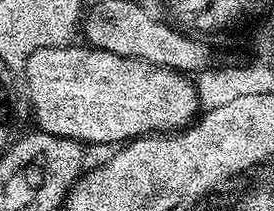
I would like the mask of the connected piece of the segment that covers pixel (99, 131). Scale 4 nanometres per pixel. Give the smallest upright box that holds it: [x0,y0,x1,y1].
[22,46,201,145]

